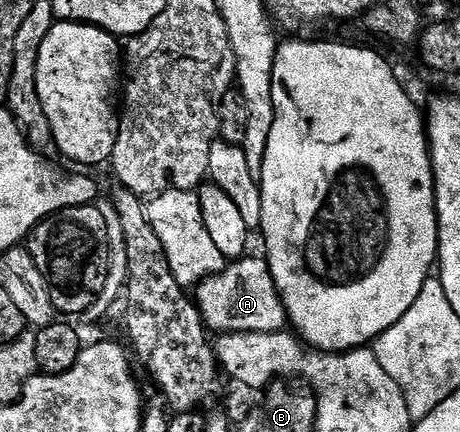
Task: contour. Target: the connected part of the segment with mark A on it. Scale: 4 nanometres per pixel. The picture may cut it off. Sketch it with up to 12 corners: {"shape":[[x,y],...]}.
{"shape":[[245,255],[194,289],[213,334],[279,334],[280,293]]}

